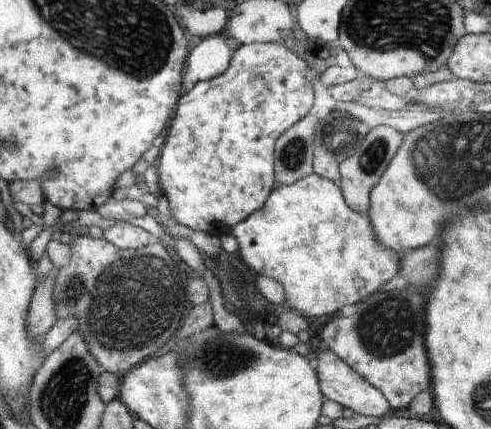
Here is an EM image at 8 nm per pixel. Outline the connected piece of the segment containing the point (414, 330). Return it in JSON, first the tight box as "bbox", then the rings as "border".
{"bbox":[321,290,432,410],"border":[[[393,290],[393,292],[375,292],[372,296],[357,304],[356,312],[349,316],[336,314],[332,321],[322,327],[321,339],[329,351],[343,360],[354,372],[357,372],[371,386],[377,388],[393,410],[408,409],[412,401],[423,391],[432,386],[431,364],[427,356],[427,346],[423,342],[425,334],[425,304],[424,290]]]}

